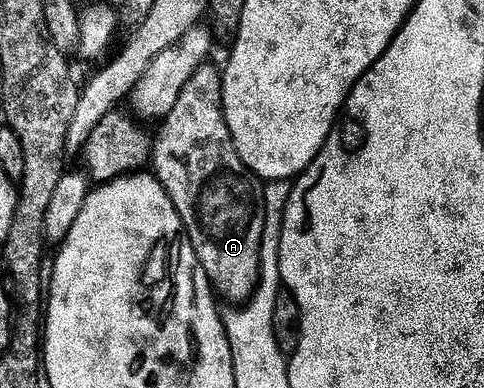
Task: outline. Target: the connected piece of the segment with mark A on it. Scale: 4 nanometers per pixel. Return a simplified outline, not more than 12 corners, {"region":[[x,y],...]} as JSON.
{"region":[[191,76],[151,143],[214,292],[244,305],[267,238],[257,176]]}

